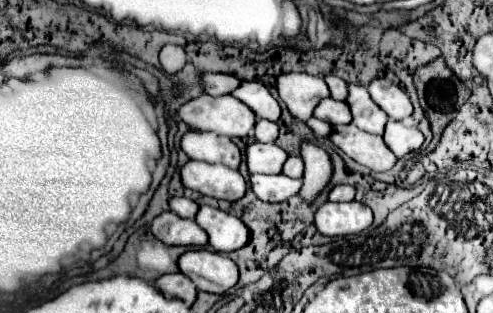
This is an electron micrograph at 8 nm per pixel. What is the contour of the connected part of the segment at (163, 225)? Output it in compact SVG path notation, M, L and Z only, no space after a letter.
M161 213L151 223L151 233L165 245L185 245L185 247L203 247L207 243L205 231L193 221L177 217L175 213Z

